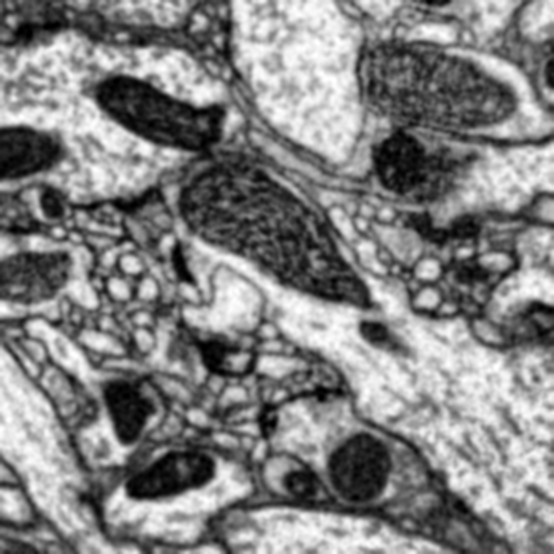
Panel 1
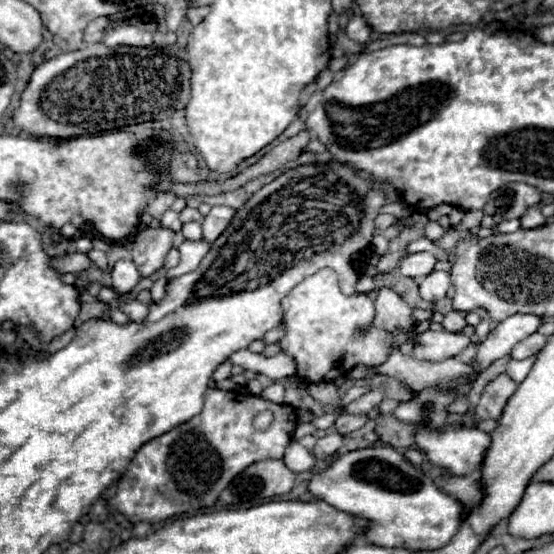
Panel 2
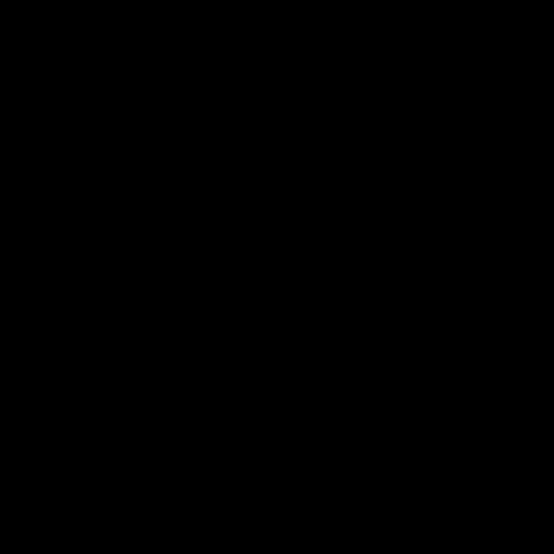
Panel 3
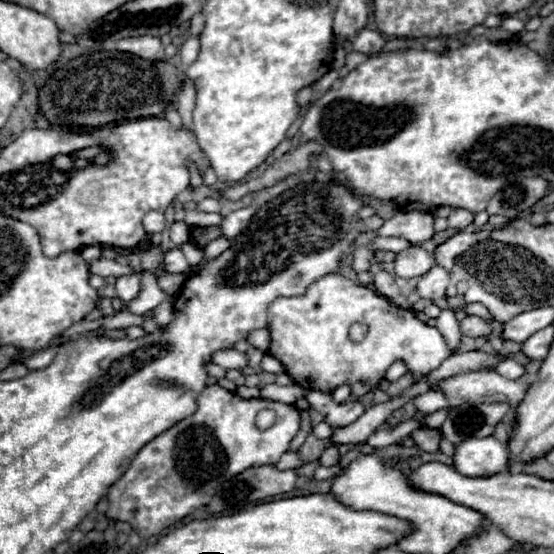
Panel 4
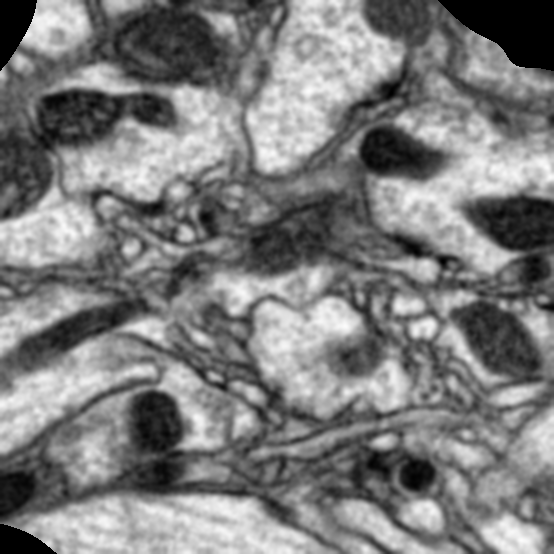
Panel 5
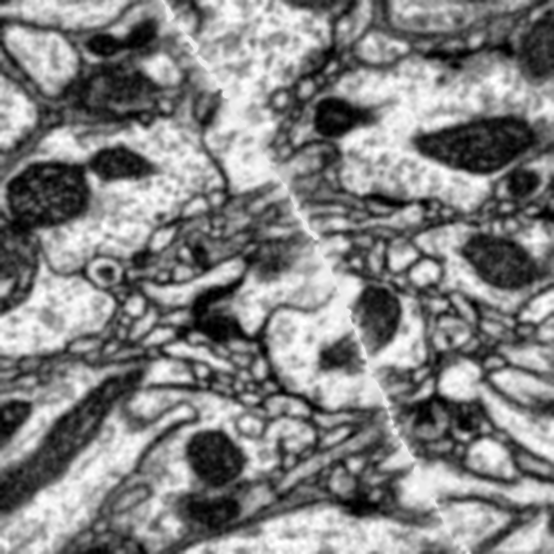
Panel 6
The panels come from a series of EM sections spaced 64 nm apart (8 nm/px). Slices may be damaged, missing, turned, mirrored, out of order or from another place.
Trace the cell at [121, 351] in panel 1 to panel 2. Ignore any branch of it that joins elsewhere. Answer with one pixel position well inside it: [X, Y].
[435, 346]

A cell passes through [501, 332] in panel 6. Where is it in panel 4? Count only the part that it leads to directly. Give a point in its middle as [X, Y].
[472, 326]

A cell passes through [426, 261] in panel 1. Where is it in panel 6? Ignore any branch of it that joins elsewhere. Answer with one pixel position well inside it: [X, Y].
[136, 305]

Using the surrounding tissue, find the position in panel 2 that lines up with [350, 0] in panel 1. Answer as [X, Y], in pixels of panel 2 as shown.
[203, 0]

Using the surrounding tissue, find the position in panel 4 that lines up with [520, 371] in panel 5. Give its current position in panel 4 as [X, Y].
[537, 294]

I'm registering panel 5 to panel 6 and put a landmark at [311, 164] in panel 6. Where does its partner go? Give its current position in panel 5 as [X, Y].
[346, 188]

